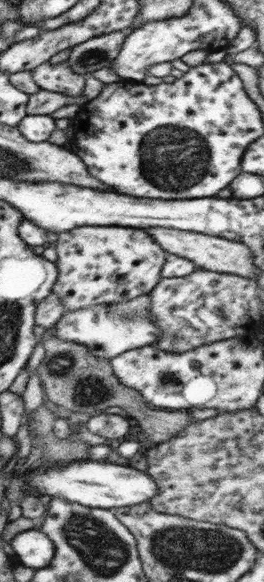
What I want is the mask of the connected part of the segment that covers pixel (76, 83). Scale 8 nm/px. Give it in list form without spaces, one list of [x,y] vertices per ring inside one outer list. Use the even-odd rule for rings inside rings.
[[[47,61],[33,69],[31,76],[40,89],[55,91],[76,99],[85,89],[86,75],[73,73],[67,62],[51,65]]]

